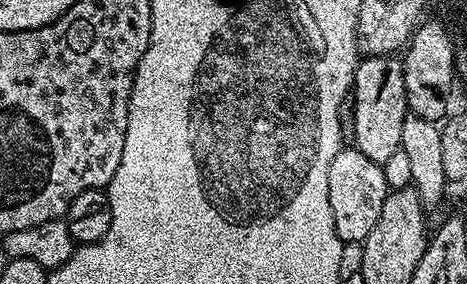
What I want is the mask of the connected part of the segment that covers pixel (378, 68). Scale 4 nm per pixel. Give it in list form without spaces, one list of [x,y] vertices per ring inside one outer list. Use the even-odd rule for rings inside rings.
[[[392,55],[366,56],[353,72],[351,85],[351,107],[355,110],[355,130],[351,134],[352,143],[371,162],[383,165],[391,154],[401,151],[403,122],[409,112],[401,60]]]

